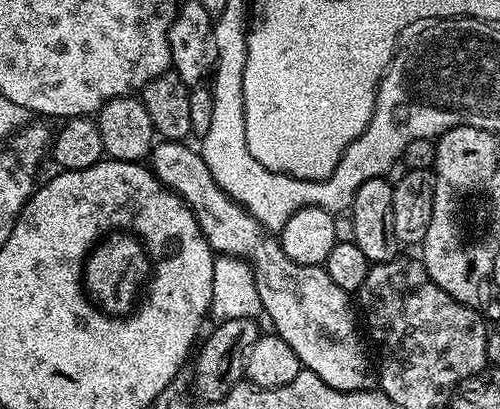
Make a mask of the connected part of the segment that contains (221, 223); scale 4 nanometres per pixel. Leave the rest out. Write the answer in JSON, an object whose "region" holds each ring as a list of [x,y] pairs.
{"region":[[[160,140],[153,143],[150,157],[150,171],[165,188],[176,193],[184,205],[194,214],[202,234],[208,240],[213,253],[222,256],[234,256],[249,264],[254,274],[254,286],[258,286],[258,298],[263,315],[272,319],[275,335],[280,336],[294,350],[294,354],[307,371],[318,374],[326,386],[343,392],[358,392],[369,387],[368,356],[364,353],[364,344],[360,341],[360,332],[356,329],[358,312],[354,300],[349,293],[337,286],[334,278],[322,266],[312,262],[292,260],[280,245],[279,239],[269,229],[264,228],[253,218],[241,204],[231,200],[223,188],[214,182],[214,174],[210,174],[207,159],[200,156],[187,143],[179,140]]]}

